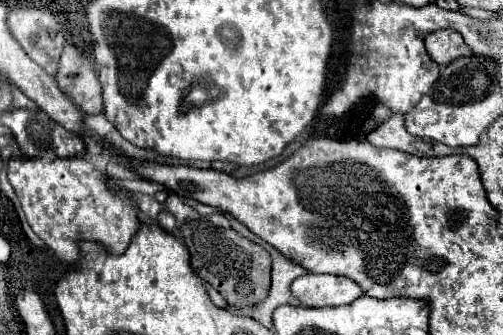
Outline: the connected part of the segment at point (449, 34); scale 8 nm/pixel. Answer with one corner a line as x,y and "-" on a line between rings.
438,29
426,35
426,51
438,65
446,65
458,57
472,55
470,47
464,43
462,35
454,29

